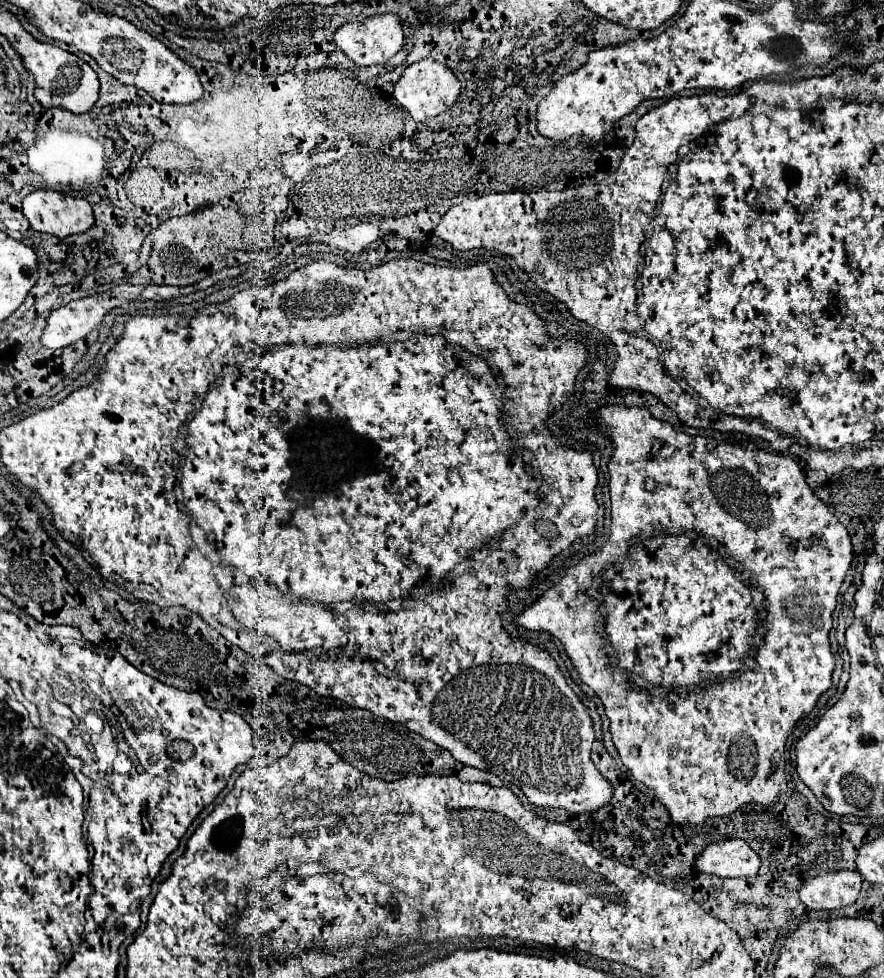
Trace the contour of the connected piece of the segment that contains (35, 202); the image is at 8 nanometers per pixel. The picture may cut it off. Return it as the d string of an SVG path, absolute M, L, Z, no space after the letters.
M34 191L22 201L22 211L32 229L56 235L60 239L84 233L94 225L92 205L86 199L70 197L58 191Z

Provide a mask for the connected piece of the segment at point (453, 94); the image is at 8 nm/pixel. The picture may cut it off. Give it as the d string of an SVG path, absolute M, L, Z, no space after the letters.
M422 59L418 63L412 63L410 67L404 69L400 81L394 85L394 93L396 99L402 107L408 109L408 113L412 115L412 119L416 123L424 123L440 113L444 113L446 109L450 109L458 97L460 97L460 81L456 77L456 73L444 65L438 63L434 59Z

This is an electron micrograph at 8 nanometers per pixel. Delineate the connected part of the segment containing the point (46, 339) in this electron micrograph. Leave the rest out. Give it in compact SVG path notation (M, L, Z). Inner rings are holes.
M222 269L218 273L212 273L206 279L202 279L200 283L188 285L188 287L172 287L172 285L114 285L106 293L98 293L98 295L90 295L90 297L84 297L84 299L78 299L78 301L70 301L68 305L52 311L50 317L48 317L48 321L46 321L46 327L44 327L44 333L42 333L40 343L42 343L42 347L48 347L48 349L64 349L64 347L76 343L78 339L84 339L92 329L98 329L100 323L102 323L102 317L110 309L120 307L126 301L138 301L138 299L152 299L152 301L172 299L172 297L188 295L188 293L198 291L198 289L208 289L210 285L214 285L214 283L226 279L226 277L230 277L230 269Z

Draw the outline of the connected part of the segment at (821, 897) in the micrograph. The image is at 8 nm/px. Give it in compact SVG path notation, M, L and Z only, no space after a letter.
M828 871L806 877L800 887L800 901L810 909L838 909L856 901L862 887L858 871Z

